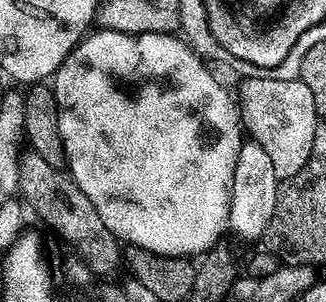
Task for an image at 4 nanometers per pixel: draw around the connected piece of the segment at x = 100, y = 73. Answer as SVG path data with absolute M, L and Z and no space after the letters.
M95 30L65 57L61 67L55 71L53 87L66 171L75 181L75 185L83 191L85 198L93 202L97 214L101 214L101 222L105 222L105 226L109 226L109 230L120 241L136 244L162 256L195 258L214 248L224 239L223 232L228 231L227 219L231 205L233 170L237 166L237 154L245 143L245 129L240 121L239 109L232 93L230 96L219 85L218 78L206 67L210 68L203 57L198 56L191 49L191 45L178 35L169 32L132 34L114 30Z

